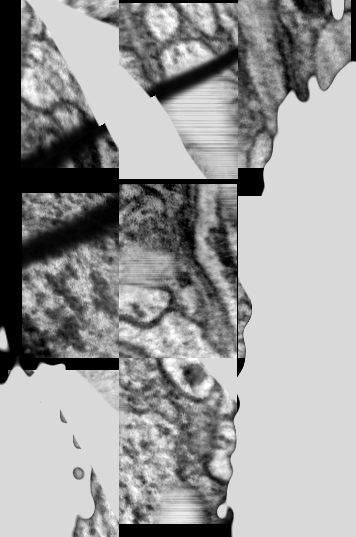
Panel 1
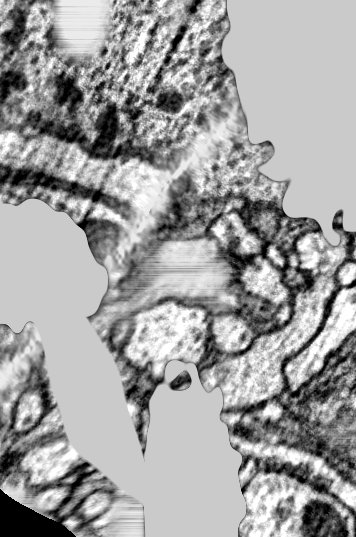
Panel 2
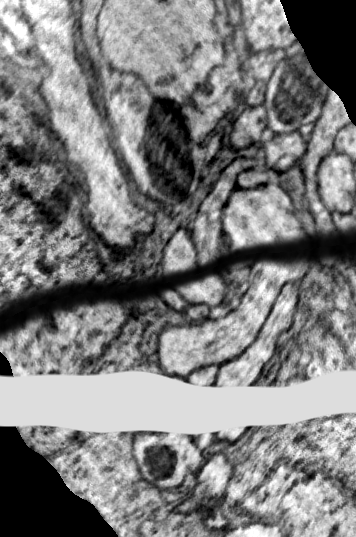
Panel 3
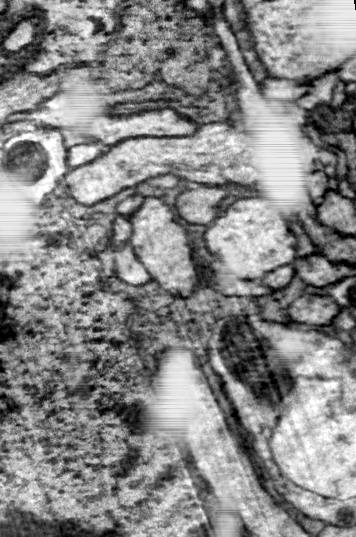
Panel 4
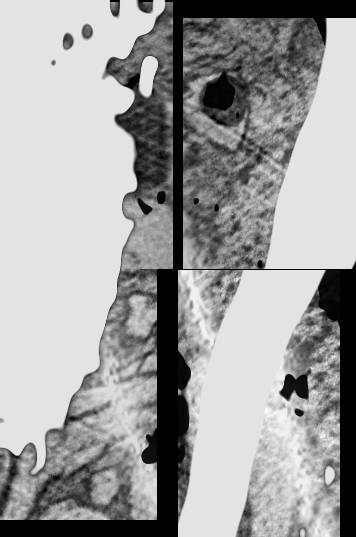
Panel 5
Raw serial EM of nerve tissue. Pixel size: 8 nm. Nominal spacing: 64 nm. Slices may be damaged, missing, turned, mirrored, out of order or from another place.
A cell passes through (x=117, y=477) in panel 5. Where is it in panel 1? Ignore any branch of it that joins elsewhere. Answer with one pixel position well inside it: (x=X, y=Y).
(x=161, y=18)

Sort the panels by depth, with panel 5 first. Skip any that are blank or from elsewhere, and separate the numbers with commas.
5, 4, 3, 2, 1

